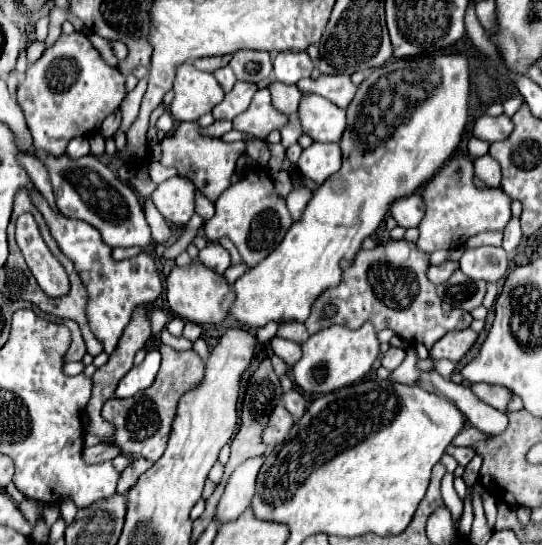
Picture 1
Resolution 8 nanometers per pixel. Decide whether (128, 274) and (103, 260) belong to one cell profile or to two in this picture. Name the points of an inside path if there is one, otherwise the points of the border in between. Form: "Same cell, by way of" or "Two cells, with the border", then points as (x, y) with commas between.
Same cell, by way of (116, 279)

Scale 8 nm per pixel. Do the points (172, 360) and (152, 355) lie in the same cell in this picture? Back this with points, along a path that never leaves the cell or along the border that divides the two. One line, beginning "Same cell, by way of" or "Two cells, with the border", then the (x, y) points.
Two cells, with the border (114, 397), (130, 398), (143, 390), (150, 389), (155, 383), (160, 370), (162, 356), (159, 349)

